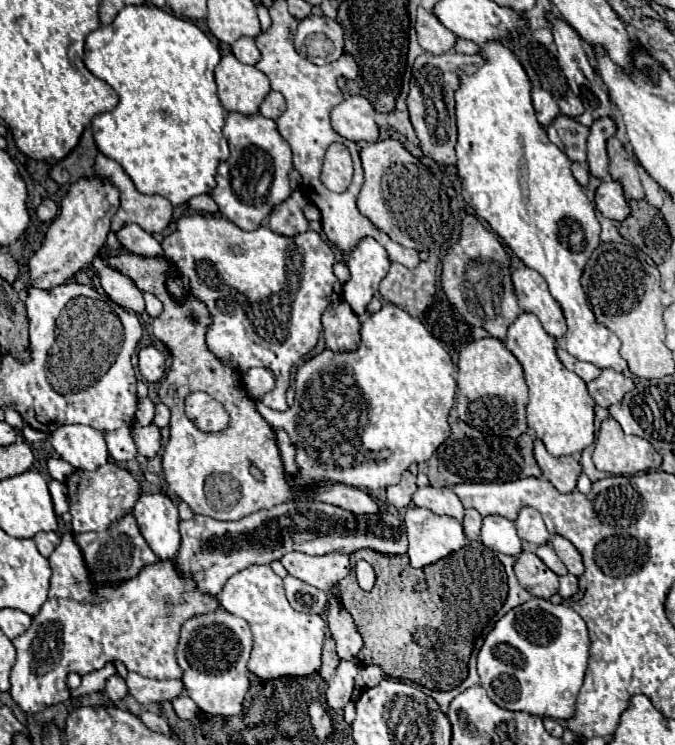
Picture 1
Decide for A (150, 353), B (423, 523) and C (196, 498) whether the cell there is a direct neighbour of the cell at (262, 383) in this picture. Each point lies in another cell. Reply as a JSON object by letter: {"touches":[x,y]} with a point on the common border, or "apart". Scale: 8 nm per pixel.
{"A":"apart","B":"apart","C":{"touches":[247,388]}}

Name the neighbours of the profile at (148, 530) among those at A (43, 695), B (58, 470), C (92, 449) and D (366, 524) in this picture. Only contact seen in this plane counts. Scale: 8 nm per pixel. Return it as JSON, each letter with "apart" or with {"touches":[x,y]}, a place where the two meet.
{"A":{"touches":[166,558]},"B":"apart","C":"apart","D":{"touches":[180,538]}}

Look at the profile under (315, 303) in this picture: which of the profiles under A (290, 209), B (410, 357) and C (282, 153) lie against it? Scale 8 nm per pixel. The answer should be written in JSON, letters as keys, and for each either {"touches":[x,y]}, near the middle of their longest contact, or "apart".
{"A":{"touches":[284,234]},"B":{"touches":[274,408]},"C":{"touches":[239,226]}}

